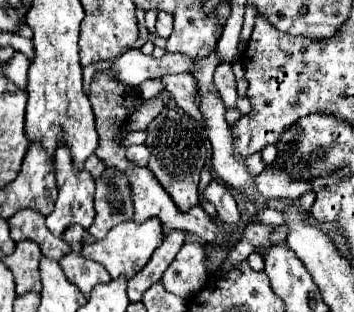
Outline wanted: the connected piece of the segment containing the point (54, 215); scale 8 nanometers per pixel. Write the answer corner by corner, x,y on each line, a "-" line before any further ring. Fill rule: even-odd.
59,144
57,152
55,152
55,160
57,160
57,186
59,186
59,198
55,202
53,212
47,216
47,228
55,234
61,236
65,232
67,226
71,224
81,224
83,228
89,228
89,224
93,222
93,192
95,192
95,184
93,184
93,174
87,170
77,170
69,152
67,144

